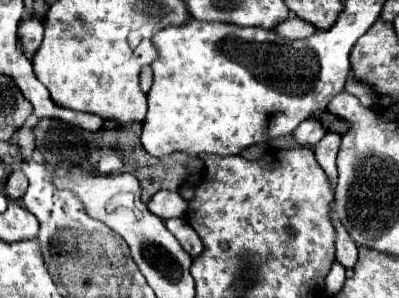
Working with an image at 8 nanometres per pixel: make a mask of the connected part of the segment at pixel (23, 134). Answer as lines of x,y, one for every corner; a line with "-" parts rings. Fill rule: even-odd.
22,126
22,128
18,130
16,144
18,144
18,148
20,148
22,160
30,160
30,158
32,158
32,150
34,150
34,134
32,134
32,128

